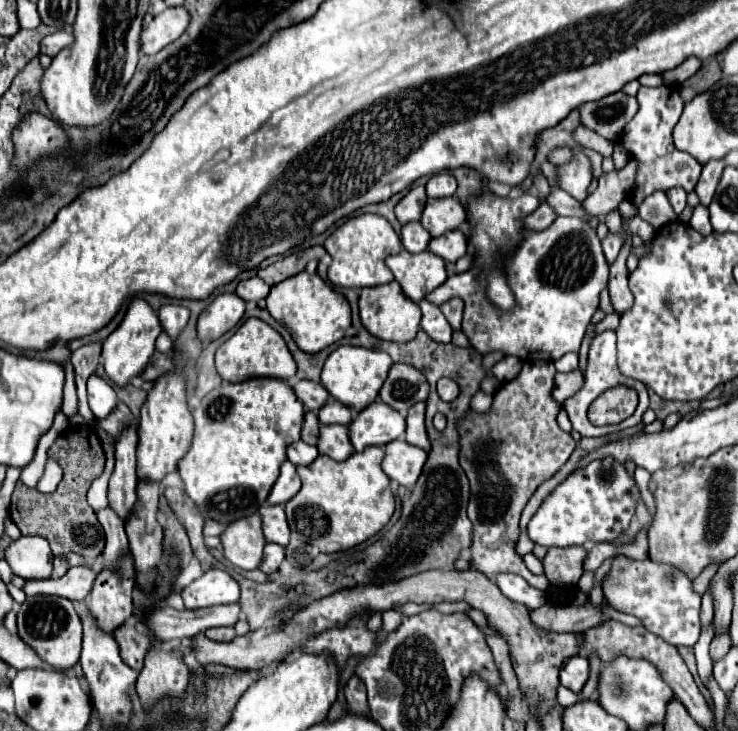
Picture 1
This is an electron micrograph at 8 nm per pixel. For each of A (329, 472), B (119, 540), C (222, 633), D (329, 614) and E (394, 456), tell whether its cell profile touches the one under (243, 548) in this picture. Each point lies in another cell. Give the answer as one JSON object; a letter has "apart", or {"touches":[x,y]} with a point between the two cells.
{"A":"apart","B":"apart","C":"apart","D":"apart","E":"apart"}

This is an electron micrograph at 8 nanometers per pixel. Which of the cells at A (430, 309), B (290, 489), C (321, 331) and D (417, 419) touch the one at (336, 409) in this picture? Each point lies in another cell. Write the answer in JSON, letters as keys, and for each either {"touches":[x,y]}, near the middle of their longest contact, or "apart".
{"A":"apart","B":"apart","C":"apart","D":"apart"}

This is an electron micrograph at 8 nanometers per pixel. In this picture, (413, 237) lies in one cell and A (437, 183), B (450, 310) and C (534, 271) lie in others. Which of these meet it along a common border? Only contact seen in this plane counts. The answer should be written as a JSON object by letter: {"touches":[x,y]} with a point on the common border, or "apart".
{"A":"apart","B":"apart","C":"apart"}

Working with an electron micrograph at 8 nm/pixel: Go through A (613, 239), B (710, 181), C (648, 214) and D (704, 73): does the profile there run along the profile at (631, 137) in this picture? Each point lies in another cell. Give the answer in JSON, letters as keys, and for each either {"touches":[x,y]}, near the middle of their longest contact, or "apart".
{"A":"apart","B":{"touches":[699,178]},"C":{"touches":[650,194]},"D":{"touches":[680,94]}}

